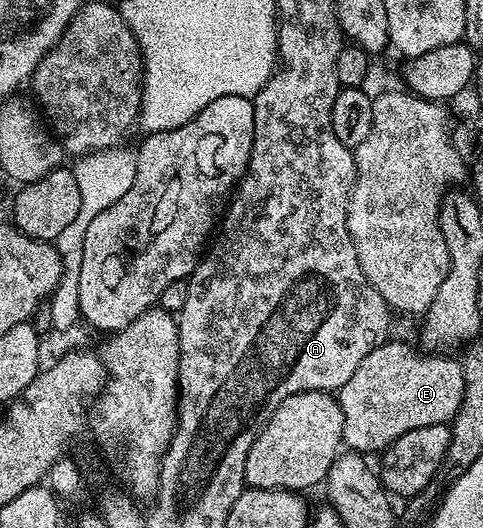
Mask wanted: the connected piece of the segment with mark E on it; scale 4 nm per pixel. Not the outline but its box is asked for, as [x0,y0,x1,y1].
[338,339,466,455]

